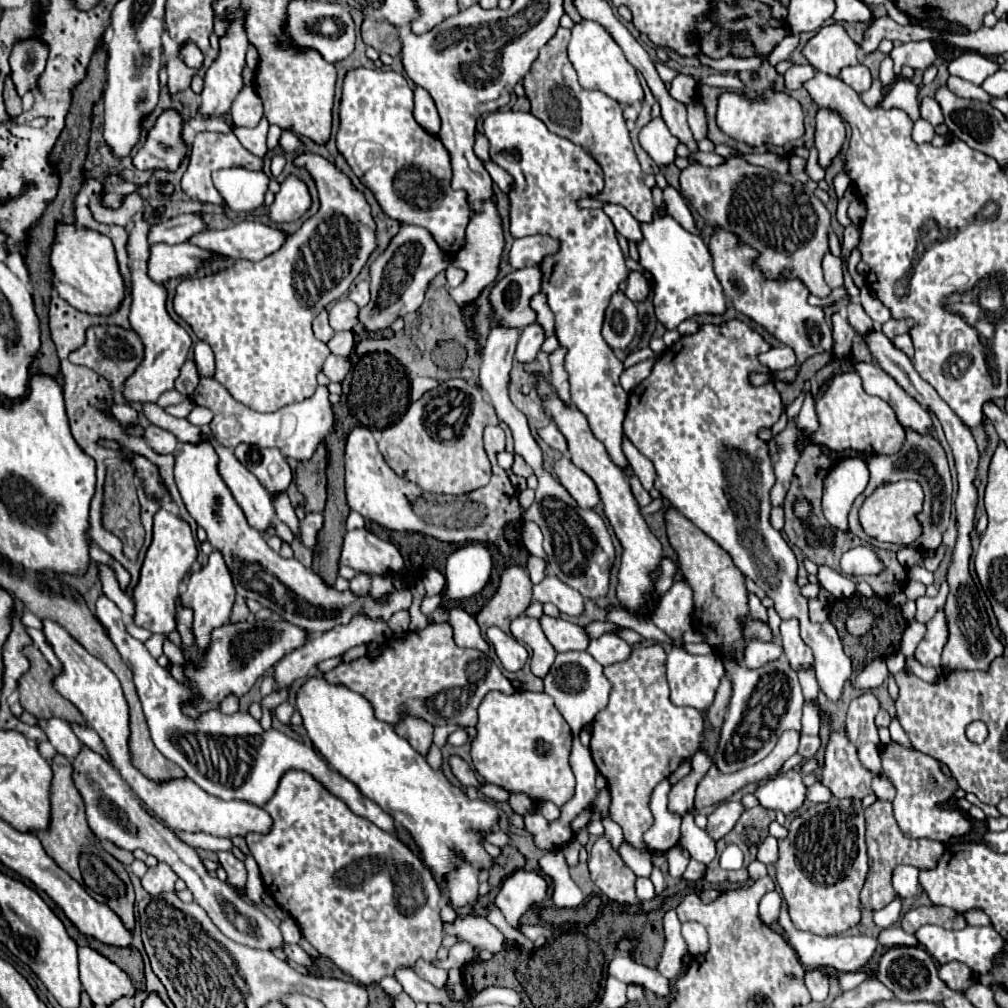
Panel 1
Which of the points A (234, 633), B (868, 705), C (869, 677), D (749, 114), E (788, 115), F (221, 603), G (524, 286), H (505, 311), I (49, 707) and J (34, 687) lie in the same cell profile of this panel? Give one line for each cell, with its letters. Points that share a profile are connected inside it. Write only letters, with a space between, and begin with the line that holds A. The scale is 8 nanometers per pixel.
A
B
C
D E
F
G H
I J

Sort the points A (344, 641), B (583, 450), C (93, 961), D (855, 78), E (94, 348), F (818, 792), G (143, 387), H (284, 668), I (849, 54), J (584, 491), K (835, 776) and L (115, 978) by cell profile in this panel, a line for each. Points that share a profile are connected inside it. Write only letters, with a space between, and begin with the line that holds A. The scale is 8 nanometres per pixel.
A H
B
C L
D
E
F
G
I
J
K

